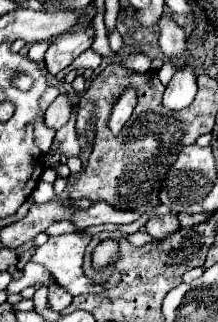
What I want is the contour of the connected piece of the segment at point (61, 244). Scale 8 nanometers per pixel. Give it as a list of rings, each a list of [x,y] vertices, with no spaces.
[[[74,231],[74,233],[56,235],[56,237],[48,237],[48,241],[46,241],[44,245],[36,247],[36,251],[34,251],[34,255],[32,255],[30,261],[44,265],[44,267],[50,271],[52,279],[54,279],[62,289],[66,289],[70,295],[72,295],[72,293],[101,293],[103,289],[116,286],[118,282],[120,282],[122,274],[114,267],[108,281],[101,284],[92,281],[90,277],[84,275],[84,269],[82,269],[84,251],[86,251],[86,247],[88,247],[90,241],[92,241],[90,235],[82,235],[82,233],[76,233],[76,231]]]

